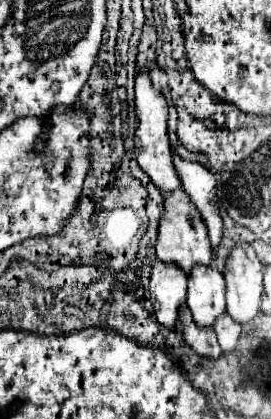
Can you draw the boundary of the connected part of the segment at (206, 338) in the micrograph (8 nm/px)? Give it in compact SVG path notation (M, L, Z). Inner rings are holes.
M183 304L183 310L179 310L179 330L183 334L185 344L199 356L209 358L209 360L217 360L221 350L215 338L213 330L199 330L199 326L195 326L191 312L187 310L187 306Z

